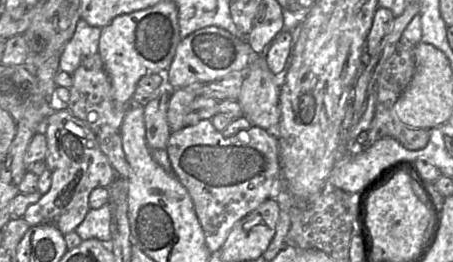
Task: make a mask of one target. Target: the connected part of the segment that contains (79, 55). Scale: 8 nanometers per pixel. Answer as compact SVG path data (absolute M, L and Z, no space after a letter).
M80 19L73 37L61 51L59 71L72 75L85 58L97 54L100 34L100 28Z

